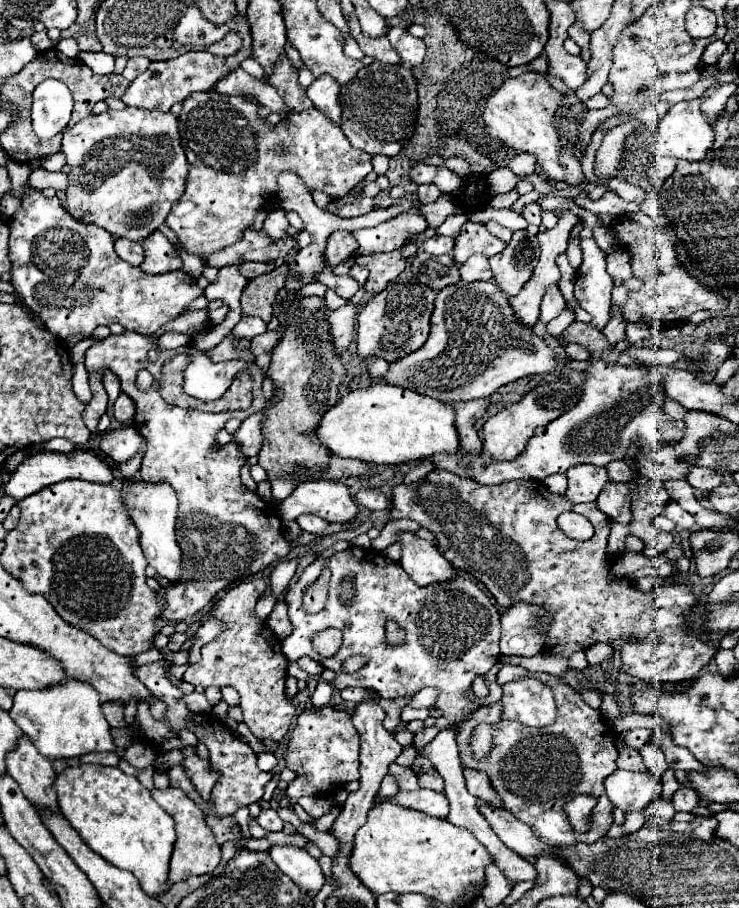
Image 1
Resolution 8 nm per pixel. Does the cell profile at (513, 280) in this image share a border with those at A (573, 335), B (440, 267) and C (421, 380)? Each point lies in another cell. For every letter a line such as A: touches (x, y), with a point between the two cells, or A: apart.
A: apart
B: apart
C: touches (500, 288)

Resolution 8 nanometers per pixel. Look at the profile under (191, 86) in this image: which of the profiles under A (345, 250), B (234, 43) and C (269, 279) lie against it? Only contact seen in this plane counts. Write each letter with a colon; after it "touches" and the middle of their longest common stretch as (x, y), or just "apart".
A: apart
B: touches (219, 55)
C: apart

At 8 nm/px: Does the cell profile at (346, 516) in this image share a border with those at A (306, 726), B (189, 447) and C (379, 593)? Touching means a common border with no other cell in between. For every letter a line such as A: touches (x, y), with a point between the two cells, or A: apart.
A: apart
B: touches (277, 514)
C: apart

